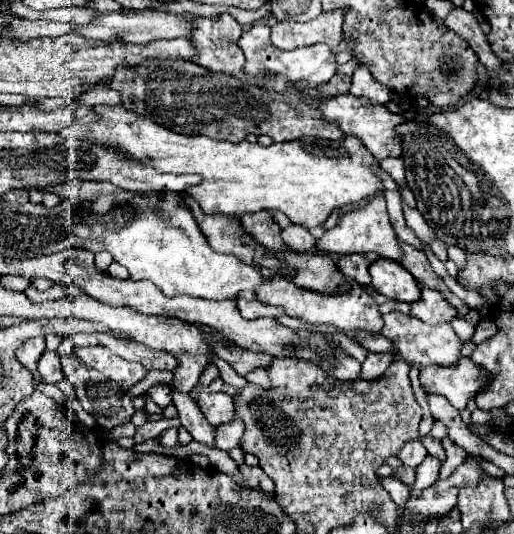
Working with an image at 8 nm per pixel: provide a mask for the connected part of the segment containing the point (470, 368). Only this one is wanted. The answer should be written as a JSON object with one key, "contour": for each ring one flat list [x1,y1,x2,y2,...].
{"contour":[[462,357,456,365,428,365,420,371,420,385,426,393,436,393,446,397,458,411,466,407,468,399,472,399,480,387,486,373,472,365,468,357]]}

